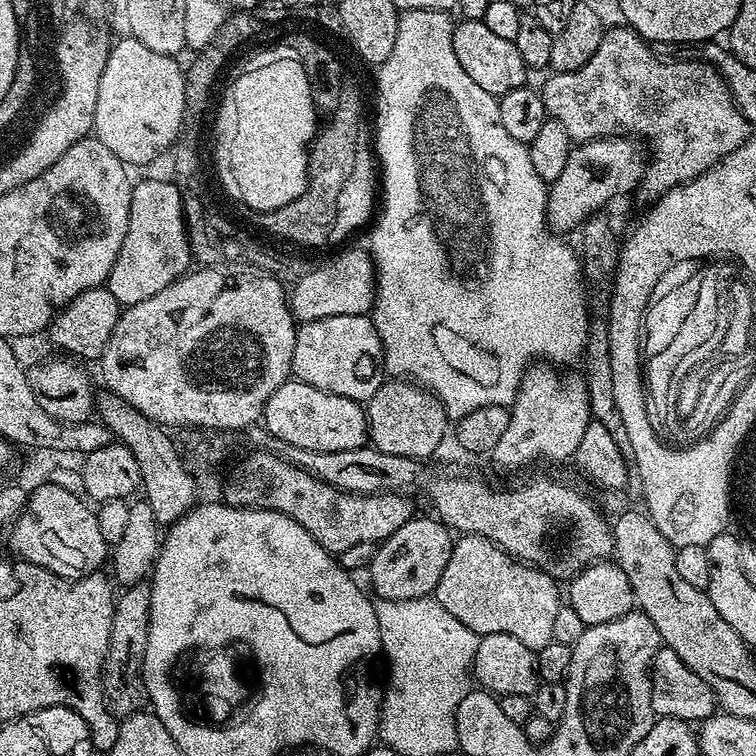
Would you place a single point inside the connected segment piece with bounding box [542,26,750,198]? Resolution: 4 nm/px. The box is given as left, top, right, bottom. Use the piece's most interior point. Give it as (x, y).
(684, 109)

